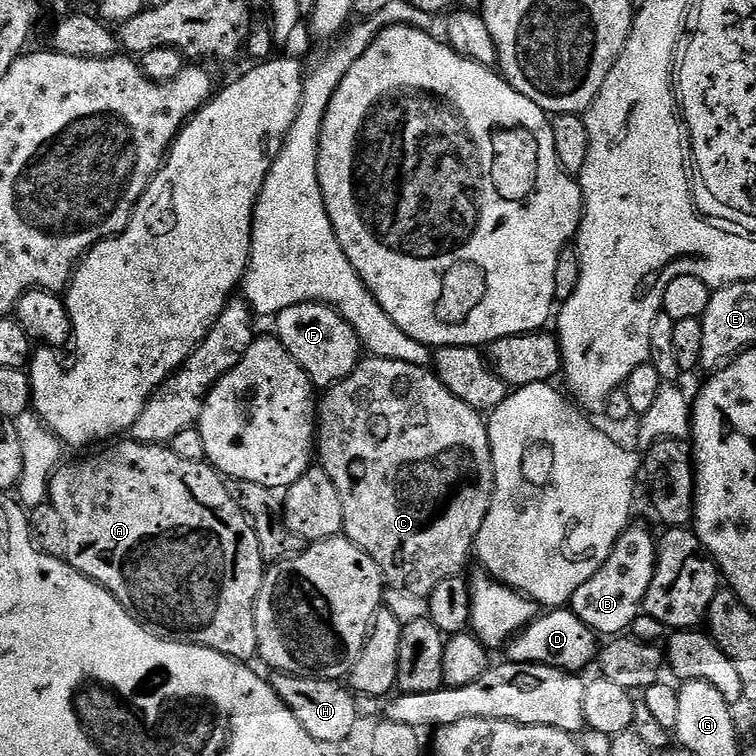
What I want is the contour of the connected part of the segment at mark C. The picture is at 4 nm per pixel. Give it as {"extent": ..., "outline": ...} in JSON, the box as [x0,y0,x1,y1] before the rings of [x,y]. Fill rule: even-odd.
{"extent":[318,356,494,597],"outline":[[[368,356],[361,359],[349,376],[333,384],[319,397],[318,464],[328,475],[330,482],[334,482],[334,490],[338,490],[338,498],[342,498],[343,535],[354,541],[363,552],[370,554],[370,558],[374,558],[378,570],[384,575],[384,583],[387,587],[394,590],[410,590],[410,594],[427,597],[438,582],[463,573],[464,559],[473,555],[476,535],[478,530],[482,530],[482,522],[490,510],[494,483],[492,451],[485,417],[470,406],[466,406],[462,398],[450,394],[450,390],[437,378],[435,371],[414,366],[410,362],[398,362],[394,358]]]}

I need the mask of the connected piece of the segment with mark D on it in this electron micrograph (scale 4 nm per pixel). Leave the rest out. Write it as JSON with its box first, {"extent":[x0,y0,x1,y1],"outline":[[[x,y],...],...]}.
{"extent":[504,608,598,674],"outline":[[[568,608],[551,609],[537,615],[527,626],[523,627],[508,641],[504,654],[509,663],[540,664],[551,668],[562,669],[564,672],[578,674],[598,654],[597,635]]]}

